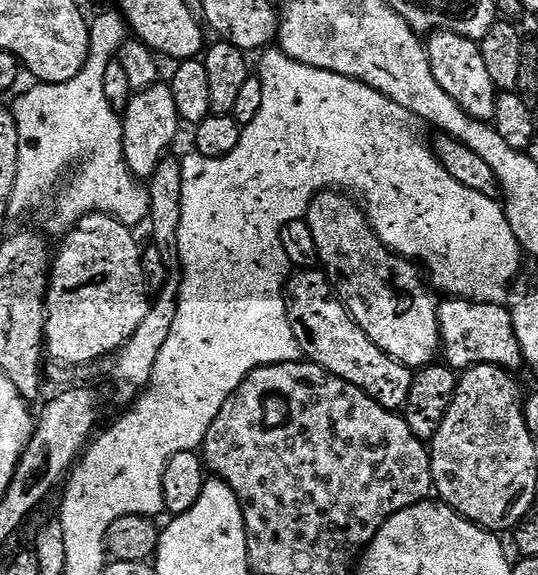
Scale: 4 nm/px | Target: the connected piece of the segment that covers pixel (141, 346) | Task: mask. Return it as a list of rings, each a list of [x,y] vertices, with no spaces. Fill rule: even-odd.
[[[168,155],[156,167],[155,174],[150,177],[147,187],[149,189],[149,214],[147,217],[151,226],[151,240],[153,247],[159,250],[166,269],[165,284],[147,310],[147,318],[139,322],[139,330],[131,334],[131,338],[116,353],[117,361],[113,364],[113,390],[121,400],[136,401],[144,393],[152,376],[152,367],[159,350],[167,343],[167,334],[171,334],[174,325],[177,299],[181,289],[181,259],[179,258],[179,227],[182,221],[182,166],[181,160]]]

